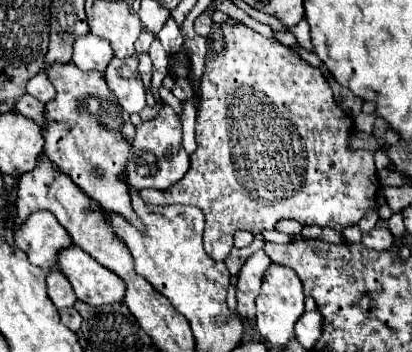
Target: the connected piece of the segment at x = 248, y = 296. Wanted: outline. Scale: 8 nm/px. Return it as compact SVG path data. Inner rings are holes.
M257 251L243 265L243 269L239 273L239 281L237 281L237 303L239 303L237 313L243 319L253 319L255 317L253 315L255 299L259 295L263 275L271 267L271 263L273 261L263 251Z

